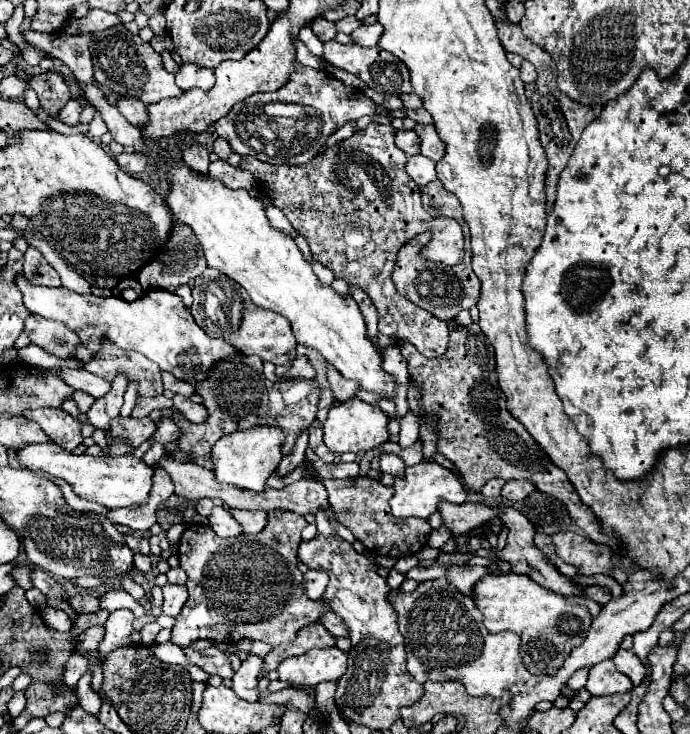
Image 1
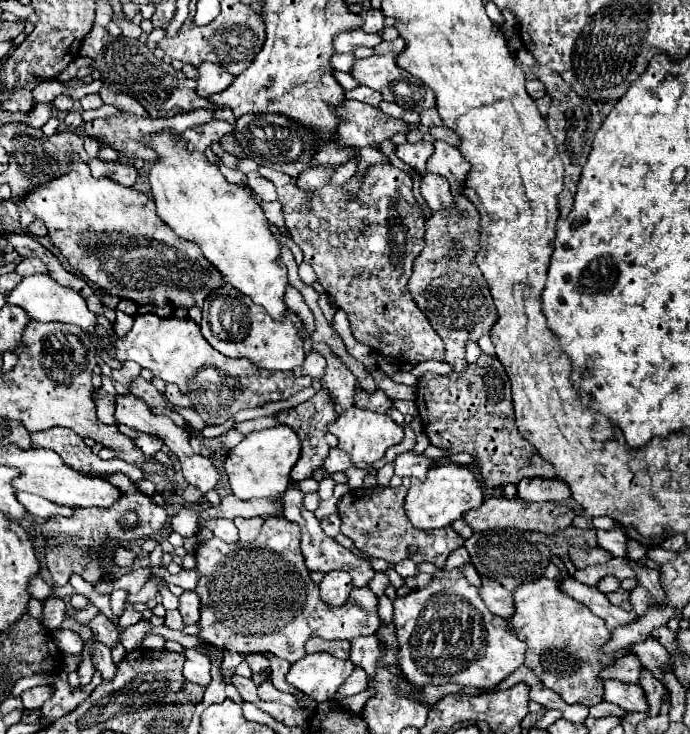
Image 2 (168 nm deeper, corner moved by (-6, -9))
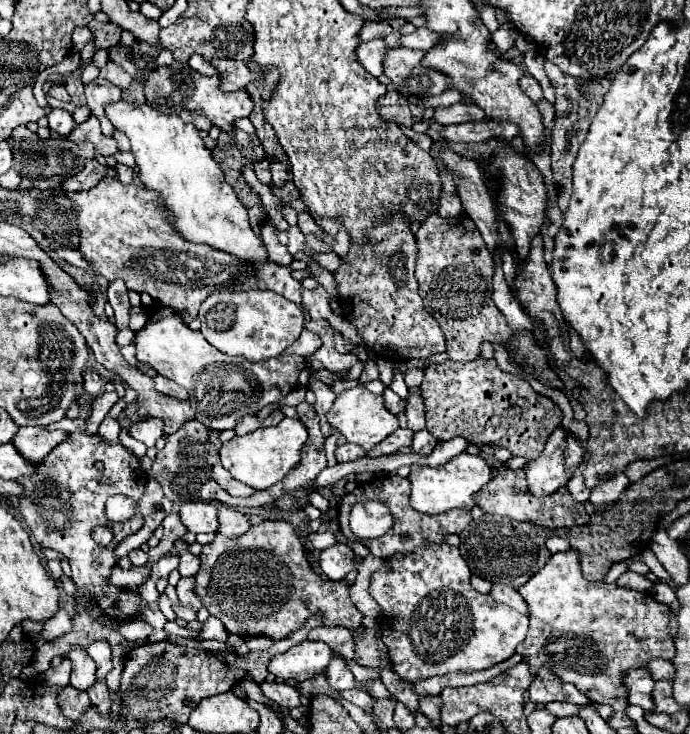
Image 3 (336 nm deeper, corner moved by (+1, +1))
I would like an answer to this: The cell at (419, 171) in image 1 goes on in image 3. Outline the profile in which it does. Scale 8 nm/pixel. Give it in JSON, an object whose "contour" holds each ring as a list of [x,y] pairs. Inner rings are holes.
{"contour":[[[442,192],[442,202],[440,202],[440,208],[438,208],[438,214],[440,214],[442,218],[456,218],[458,214],[462,214],[460,198],[454,196],[454,194]]]}

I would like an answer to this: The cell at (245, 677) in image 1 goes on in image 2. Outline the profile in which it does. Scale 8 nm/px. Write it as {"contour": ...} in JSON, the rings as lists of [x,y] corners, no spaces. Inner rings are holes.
{"contour":[[[271,680],[261,682],[261,684],[257,686],[257,694],[259,694],[259,700],[263,700],[263,702],[277,702],[277,704],[295,706],[295,696],[279,692],[279,690],[271,684]]]}

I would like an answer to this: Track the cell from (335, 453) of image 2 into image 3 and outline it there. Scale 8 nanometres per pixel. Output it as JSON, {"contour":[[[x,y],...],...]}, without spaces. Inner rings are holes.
{"contour":[[[345,443],[344,446],[338,446],[338,448],[336,448],[336,458],[338,458],[338,462],[352,462],[352,460],[362,458],[362,456],[366,456],[366,454],[368,454],[366,450],[362,450],[360,446],[354,446],[352,443]]]}

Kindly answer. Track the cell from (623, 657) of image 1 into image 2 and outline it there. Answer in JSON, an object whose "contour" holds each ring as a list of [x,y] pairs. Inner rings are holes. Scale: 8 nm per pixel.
{"contour":[[[641,668],[639,686],[645,690],[645,698],[649,702],[649,716],[655,716],[661,708],[661,696],[663,696],[663,684],[653,678],[653,672],[647,668]]]}

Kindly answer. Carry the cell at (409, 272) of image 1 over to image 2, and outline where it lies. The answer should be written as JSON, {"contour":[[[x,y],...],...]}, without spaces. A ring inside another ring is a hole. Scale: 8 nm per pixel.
{"contour":[[[461,194],[449,208],[441,208],[426,219],[425,248],[413,262],[413,274],[409,278],[409,292],[419,306],[419,310],[429,318],[431,326],[445,342],[445,362],[449,362],[457,372],[467,368],[465,342],[477,342],[483,334],[491,330],[497,320],[495,304],[487,288],[481,270],[475,264],[477,254],[477,210]],[[457,240],[461,244],[461,256],[449,260],[449,244]]]}

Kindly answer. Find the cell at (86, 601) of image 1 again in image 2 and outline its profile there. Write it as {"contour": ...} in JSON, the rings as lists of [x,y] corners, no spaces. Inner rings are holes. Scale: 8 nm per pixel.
{"contour":[[[97,614],[97,616],[91,620],[89,626],[91,626],[91,630],[95,632],[95,636],[97,636],[103,644],[107,644],[109,648],[113,646],[113,642],[117,642],[119,632],[117,632],[115,624],[113,624],[105,614]]]}

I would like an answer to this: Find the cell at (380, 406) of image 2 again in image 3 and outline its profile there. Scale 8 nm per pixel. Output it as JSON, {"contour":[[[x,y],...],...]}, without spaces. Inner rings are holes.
{"contour":[[[390,388],[384,392],[384,404],[392,414],[406,412],[406,400],[402,400],[398,394],[394,394]]]}

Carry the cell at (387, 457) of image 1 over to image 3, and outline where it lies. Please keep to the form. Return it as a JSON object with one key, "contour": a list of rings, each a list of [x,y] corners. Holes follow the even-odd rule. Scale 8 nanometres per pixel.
{"contour":[[[420,430],[420,432],[414,434],[412,448],[414,448],[416,454],[420,454],[420,456],[428,456],[428,454],[434,450],[436,444],[438,444],[438,440],[436,440],[428,430]]]}

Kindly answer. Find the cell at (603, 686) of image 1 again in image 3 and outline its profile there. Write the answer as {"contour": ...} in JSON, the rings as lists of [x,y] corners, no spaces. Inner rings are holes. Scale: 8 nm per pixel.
{"contour":[[[646,668],[630,670],[630,674],[626,676],[626,686],[630,690],[630,704],[636,704],[646,712],[654,710],[654,702],[652,702],[654,680]]]}

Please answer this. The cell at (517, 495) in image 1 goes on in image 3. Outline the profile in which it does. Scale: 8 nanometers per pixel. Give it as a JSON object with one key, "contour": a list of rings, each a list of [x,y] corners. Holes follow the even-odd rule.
{"contour":[[[558,426],[554,434],[548,438],[540,458],[536,458],[534,462],[522,468],[522,472],[528,478],[528,488],[536,498],[556,492],[570,480],[570,474],[566,472],[566,460],[564,460],[566,436],[568,436],[566,428]]]}

